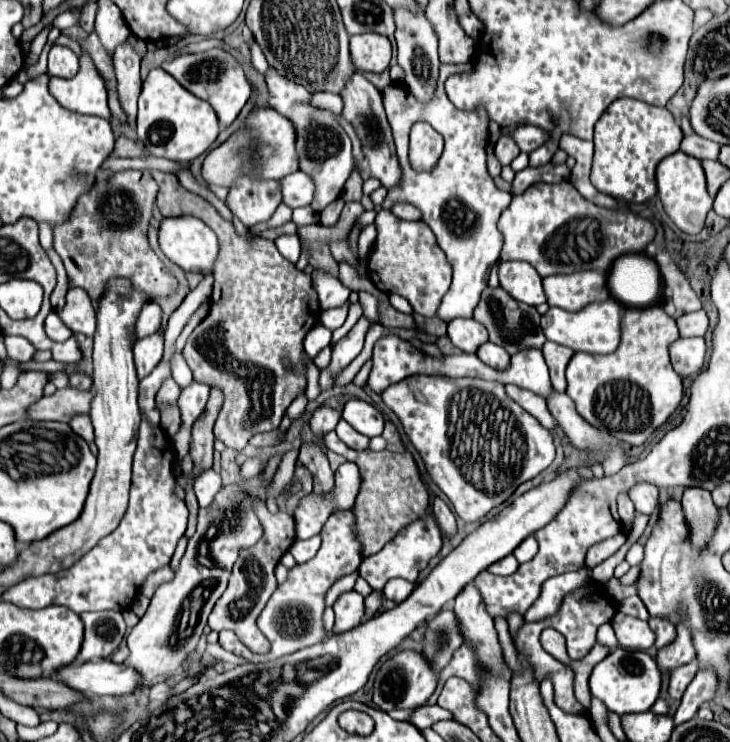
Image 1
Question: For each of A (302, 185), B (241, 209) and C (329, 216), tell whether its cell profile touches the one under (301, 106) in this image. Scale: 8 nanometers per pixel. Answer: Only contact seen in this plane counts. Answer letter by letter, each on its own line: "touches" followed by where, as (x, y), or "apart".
A: touches (313, 183)
B: apart
C: touches (329, 204)

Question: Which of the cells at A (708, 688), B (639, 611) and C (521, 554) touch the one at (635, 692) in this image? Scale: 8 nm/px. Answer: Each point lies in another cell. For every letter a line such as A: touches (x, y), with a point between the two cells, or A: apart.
A: apart
B: apart
C: apart

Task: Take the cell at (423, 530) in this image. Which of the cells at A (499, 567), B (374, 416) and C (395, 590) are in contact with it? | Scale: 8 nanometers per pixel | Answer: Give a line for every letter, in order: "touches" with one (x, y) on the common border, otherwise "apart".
A: apart
B: apart
C: touches (398, 577)

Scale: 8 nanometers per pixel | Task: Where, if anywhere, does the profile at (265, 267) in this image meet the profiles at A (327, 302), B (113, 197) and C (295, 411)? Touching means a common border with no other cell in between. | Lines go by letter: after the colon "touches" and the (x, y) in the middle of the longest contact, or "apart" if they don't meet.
A: touches (316, 292)
B: touches (157, 185)
C: touches (293, 400)

